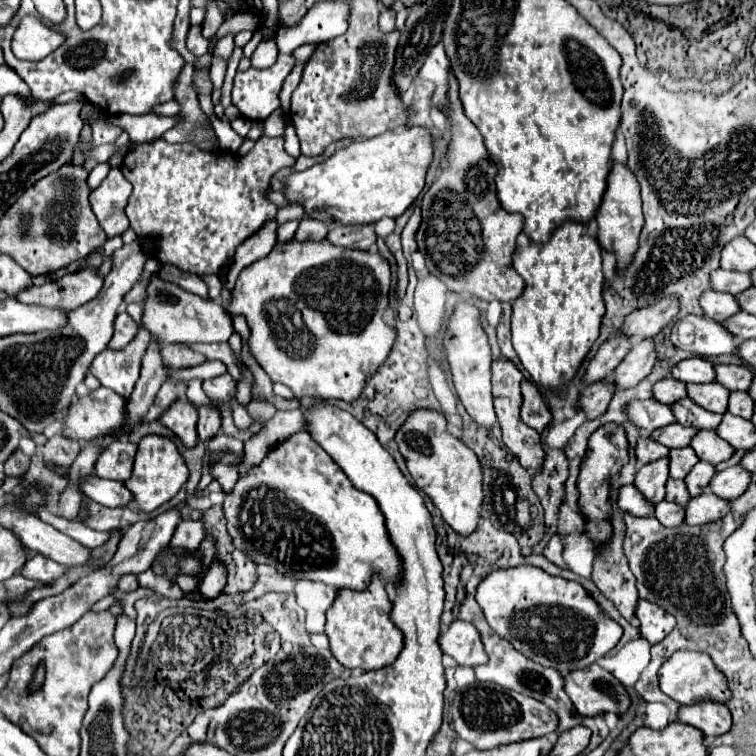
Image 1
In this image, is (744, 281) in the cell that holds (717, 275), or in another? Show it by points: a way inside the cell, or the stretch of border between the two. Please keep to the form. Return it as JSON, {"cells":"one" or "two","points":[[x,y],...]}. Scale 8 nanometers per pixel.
{"cells":"one","points":[[730,277]]}

